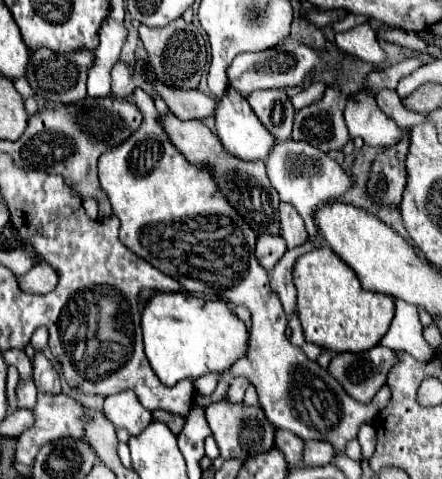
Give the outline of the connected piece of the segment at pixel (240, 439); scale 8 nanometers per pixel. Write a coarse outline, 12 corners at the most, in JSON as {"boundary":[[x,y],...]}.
{"boundary":[[220,400],[205,410],[220,456],[268,452],[274,426],[262,408]]}

